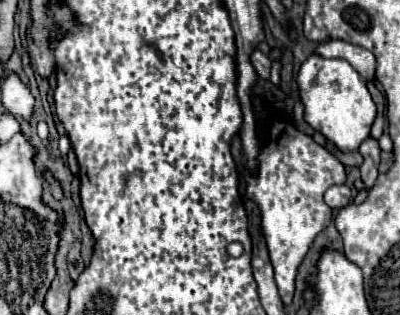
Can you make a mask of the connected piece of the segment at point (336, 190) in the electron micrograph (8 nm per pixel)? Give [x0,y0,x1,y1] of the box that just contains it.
[324,186,352,210]

